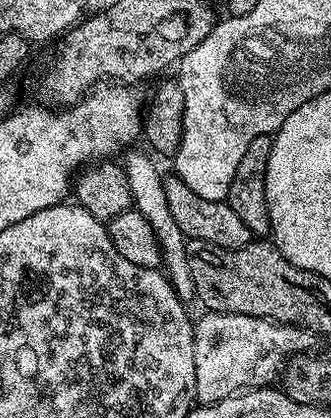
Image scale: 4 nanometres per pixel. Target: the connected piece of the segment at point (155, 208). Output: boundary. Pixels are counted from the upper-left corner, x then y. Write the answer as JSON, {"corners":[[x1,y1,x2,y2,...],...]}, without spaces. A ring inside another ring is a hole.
{"corners":[[129,151,123,157,122,167,126,178,130,182,130,194,135,211,150,222,150,226,156,235,156,242,162,257,162,268,175,288,177,296,184,302,191,301,194,296,194,282,190,278,190,266,186,262,186,250,188,249,186,237,182,230,178,230,178,222,174,222,174,214,170,214,170,206,166,206,166,192,164,190,164,176,156,169,153,157,147,151]]}

